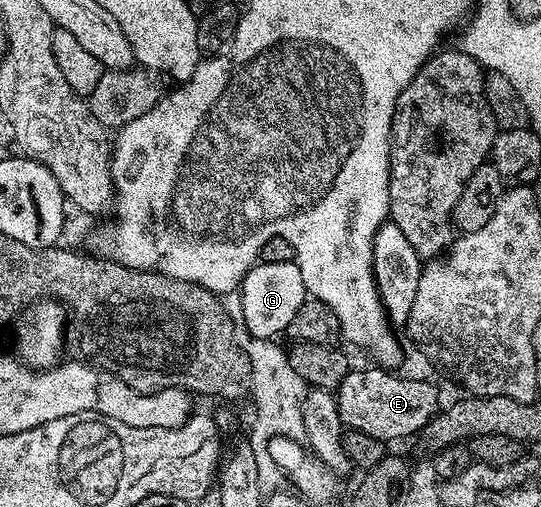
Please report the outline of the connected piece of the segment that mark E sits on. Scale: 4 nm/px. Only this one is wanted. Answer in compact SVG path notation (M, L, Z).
M378 365L366 366L360 371L348 370L347 376L340 381L337 388L335 400L339 406L339 416L344 428L369 433L369 437L377 437L384 441L403 439L406 435L418 436L427 426L427 422L434 419L440 410L438 389L423 379L402 379L399 373L392 373Z

